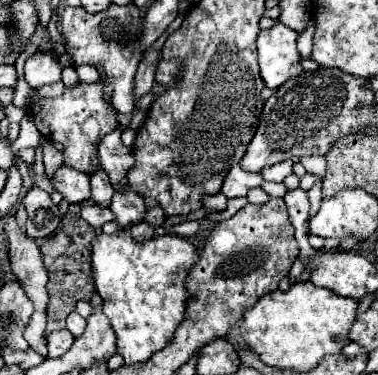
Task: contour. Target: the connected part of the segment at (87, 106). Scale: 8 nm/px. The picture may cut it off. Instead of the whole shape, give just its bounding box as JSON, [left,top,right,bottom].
[28,80,116,174]

